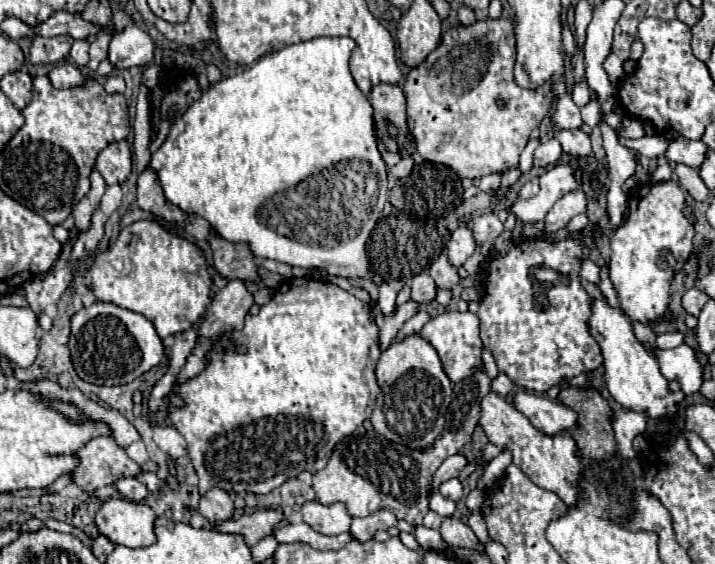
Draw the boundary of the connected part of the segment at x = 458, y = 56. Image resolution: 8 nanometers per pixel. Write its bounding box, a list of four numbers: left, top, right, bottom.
[402,17,554,179]

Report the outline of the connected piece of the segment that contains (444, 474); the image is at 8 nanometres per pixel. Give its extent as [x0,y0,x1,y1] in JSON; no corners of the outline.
[430,453,468,491]

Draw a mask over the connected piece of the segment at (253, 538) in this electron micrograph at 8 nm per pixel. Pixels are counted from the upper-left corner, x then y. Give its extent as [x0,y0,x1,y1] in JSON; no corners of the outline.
[208,509,288,547]

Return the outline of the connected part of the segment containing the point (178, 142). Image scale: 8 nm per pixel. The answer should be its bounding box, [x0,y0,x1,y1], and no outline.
[150,37,386,281]

